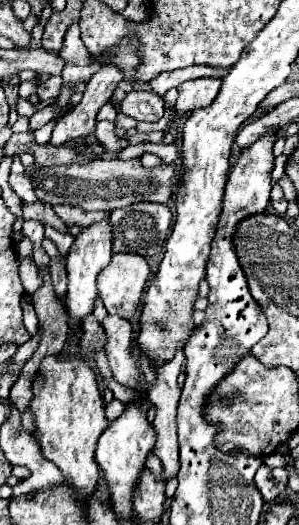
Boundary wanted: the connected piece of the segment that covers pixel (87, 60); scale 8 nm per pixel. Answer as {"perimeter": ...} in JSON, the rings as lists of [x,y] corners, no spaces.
{"perimeter":[[[74,22],[64,38],[64,46],[60,50],[60,56],[66,60],[66,68],[62,72],[64,82],[78,82],[88,80],[96,70],[100,70],[104,64],[90,58],[84,42],[80,40],[78,22]]]}

